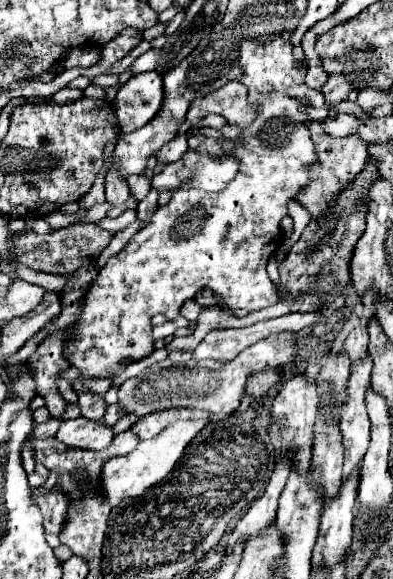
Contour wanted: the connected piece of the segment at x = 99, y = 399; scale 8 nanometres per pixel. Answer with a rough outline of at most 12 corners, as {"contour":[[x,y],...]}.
{"contour":[[79,395],[81,415],[101,419],[107,405],[103,395]]}

